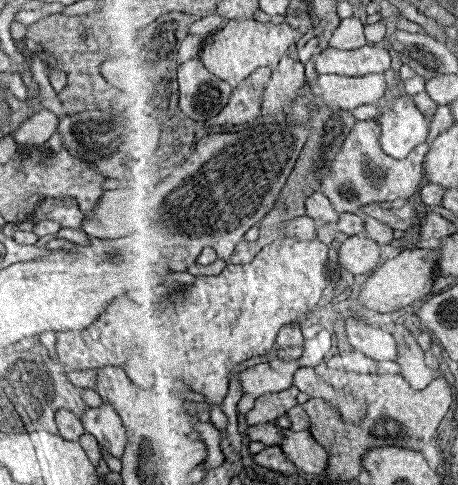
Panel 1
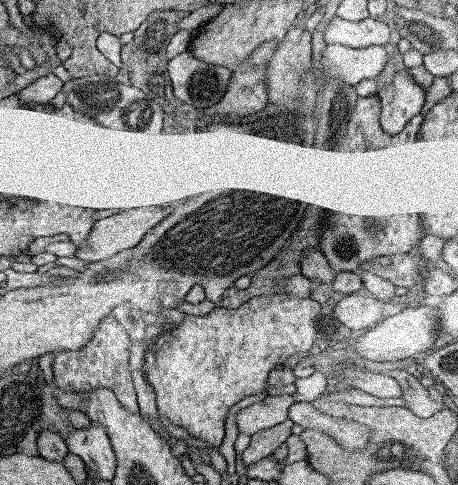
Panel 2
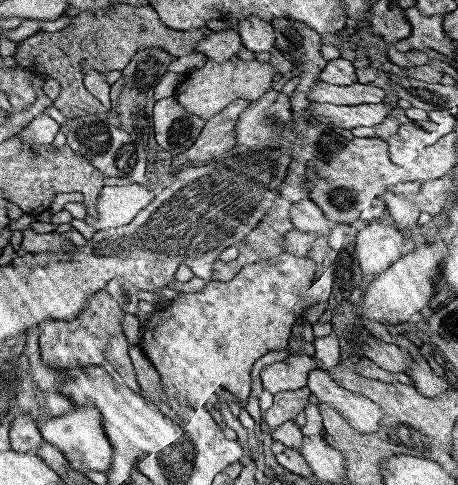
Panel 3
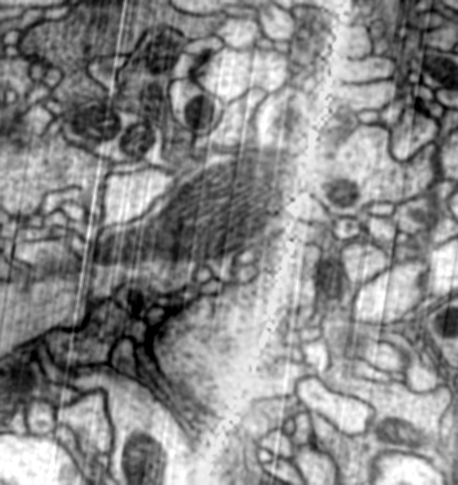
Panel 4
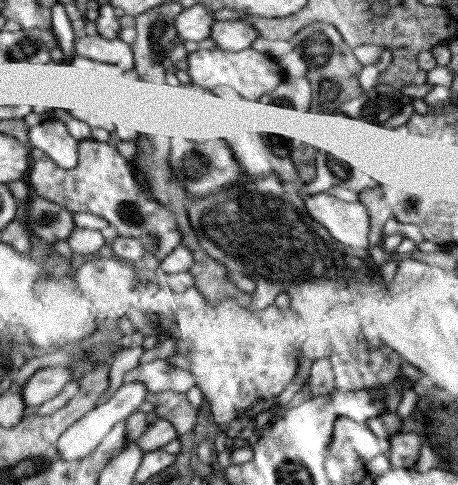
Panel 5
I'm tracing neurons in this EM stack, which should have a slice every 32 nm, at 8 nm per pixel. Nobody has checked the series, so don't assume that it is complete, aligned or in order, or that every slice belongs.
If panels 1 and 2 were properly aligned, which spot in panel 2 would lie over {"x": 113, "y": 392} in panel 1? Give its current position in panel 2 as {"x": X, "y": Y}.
{"x": 104, "y": 415}

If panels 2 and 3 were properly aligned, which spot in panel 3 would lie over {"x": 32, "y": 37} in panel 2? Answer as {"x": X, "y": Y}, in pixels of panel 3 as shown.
{"x": 16, "y": 77}

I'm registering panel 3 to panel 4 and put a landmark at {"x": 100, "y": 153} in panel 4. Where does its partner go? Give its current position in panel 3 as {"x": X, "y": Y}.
{"x": 98, "y": 165}

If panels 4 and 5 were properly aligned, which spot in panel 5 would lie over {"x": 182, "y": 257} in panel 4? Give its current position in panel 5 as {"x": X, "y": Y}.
{"x": 303, "y": 279}

